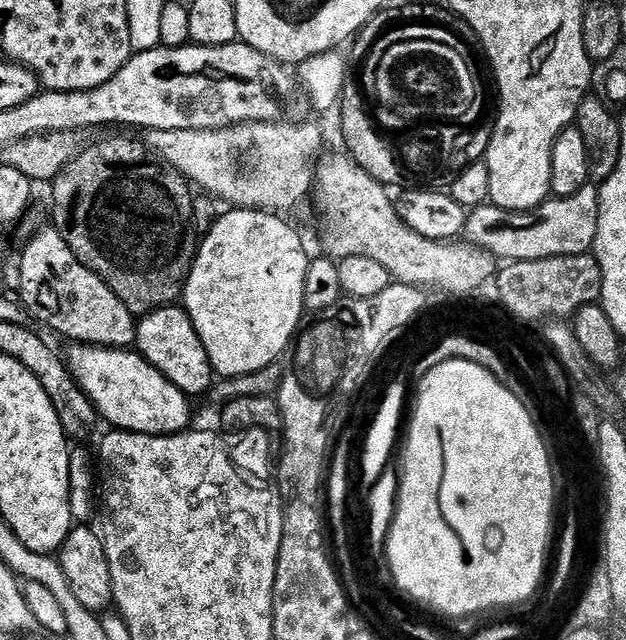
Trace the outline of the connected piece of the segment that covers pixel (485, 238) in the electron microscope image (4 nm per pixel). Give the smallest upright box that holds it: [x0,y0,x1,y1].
[462,185,599,261]

